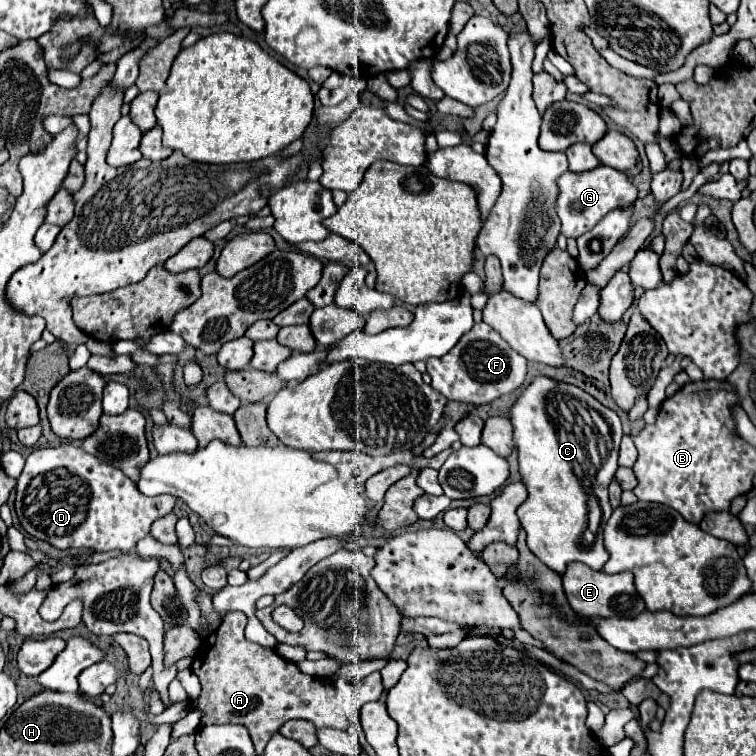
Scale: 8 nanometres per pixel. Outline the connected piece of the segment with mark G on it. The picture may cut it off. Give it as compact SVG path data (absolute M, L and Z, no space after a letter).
M597 166L595 170L587 170L579 174L565 172L557 180L557 184L559 184L557 214L561 218L561 232L567 238L579 238L587 230L591 230L609 210L623 208L633 200L637 200L637 188L633 186L633 182L625 174L609 166Z

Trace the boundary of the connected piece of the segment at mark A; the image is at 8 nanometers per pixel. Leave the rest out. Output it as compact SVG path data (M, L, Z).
M229 612L193 658L191 672L201 680L201 694L189 704L191 710L203 714L199 728L207 724L243 724L251 734L257 754L263 754L267 740L279 732L281 724L287 720L303 718L319 726L319 704L321 724L341 726L339 718L345 718L345 712L335 684L303 674L293 662L285 662L273 648L247 642L243 636L245 626L245 614Z

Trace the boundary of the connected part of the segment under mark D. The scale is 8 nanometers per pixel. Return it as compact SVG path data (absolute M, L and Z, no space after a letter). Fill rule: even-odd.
M75 444L31 452L15 490L15 512L25 532L59 550L91 548L95 552L129 552L137 540L149 534L149 526L169 514L175 504L171 496L141 494L135 482L119 468L97 460Z

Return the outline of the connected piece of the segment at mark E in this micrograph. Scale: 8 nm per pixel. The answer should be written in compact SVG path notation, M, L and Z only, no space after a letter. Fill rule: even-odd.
M571 562L563 574L563 590L569 600L569 606L585 618L635 618L645 610L645 602L633 586L633 574L605 574L603 570L595 572L585 564Z

